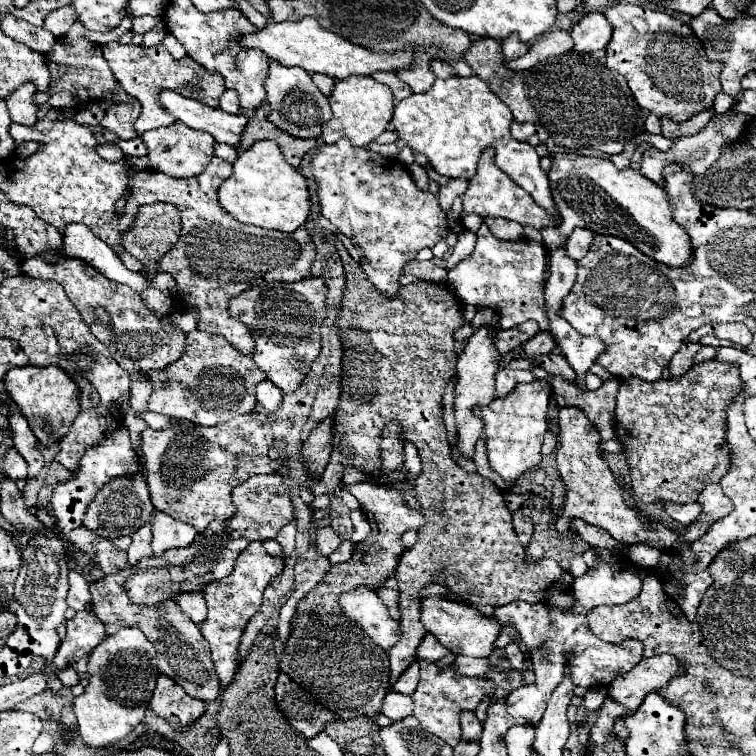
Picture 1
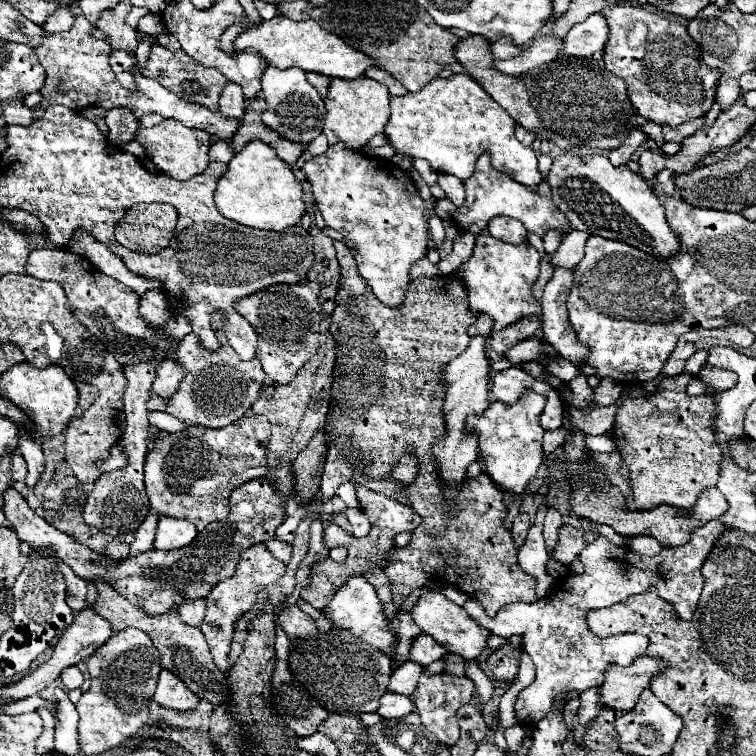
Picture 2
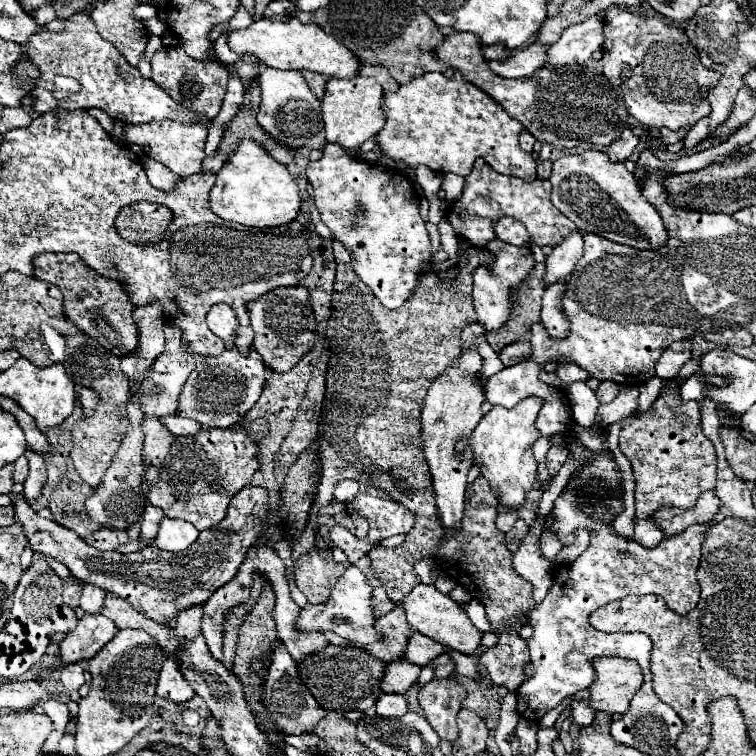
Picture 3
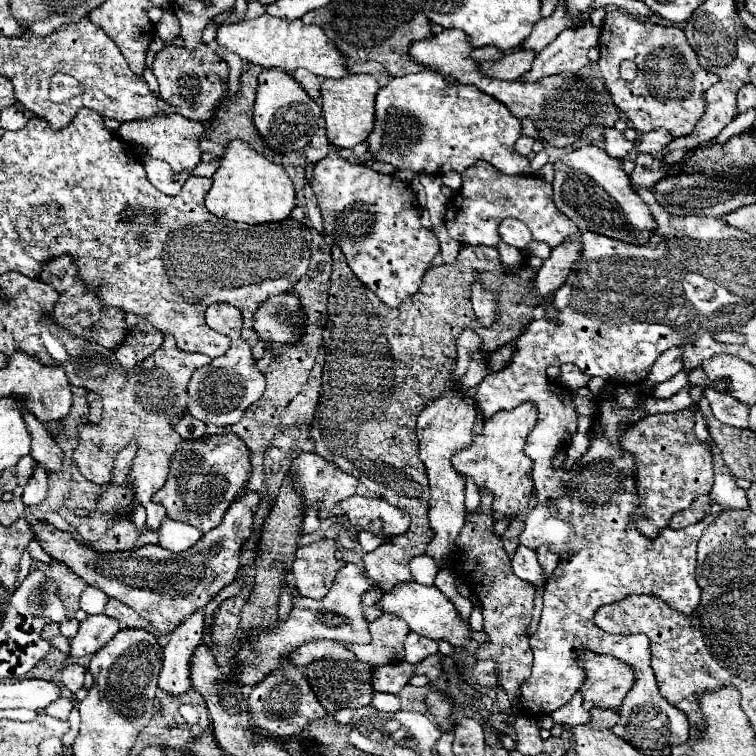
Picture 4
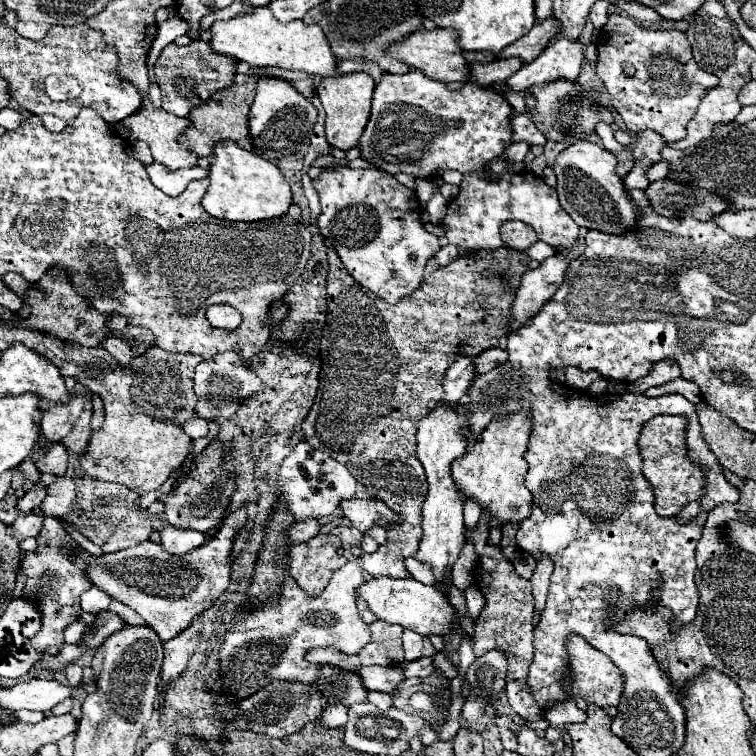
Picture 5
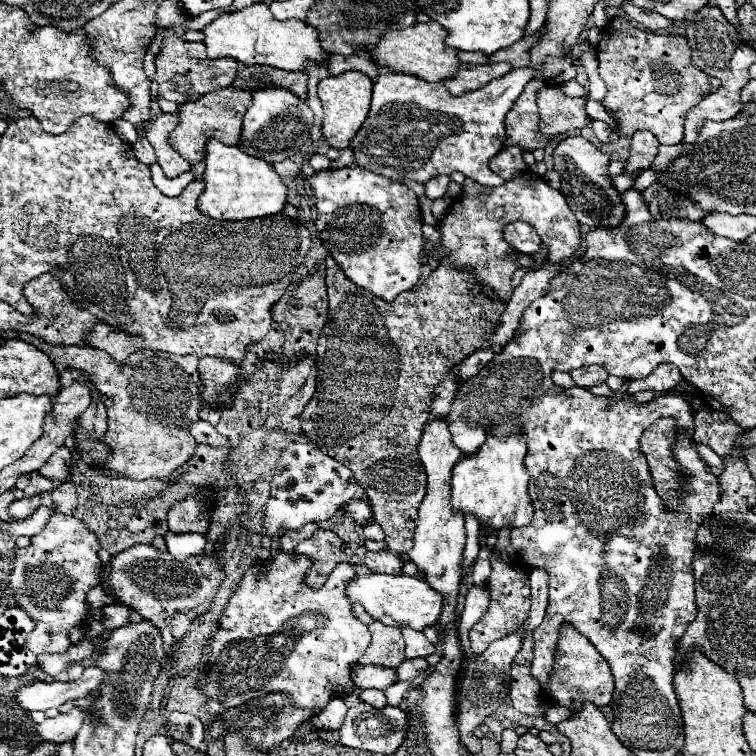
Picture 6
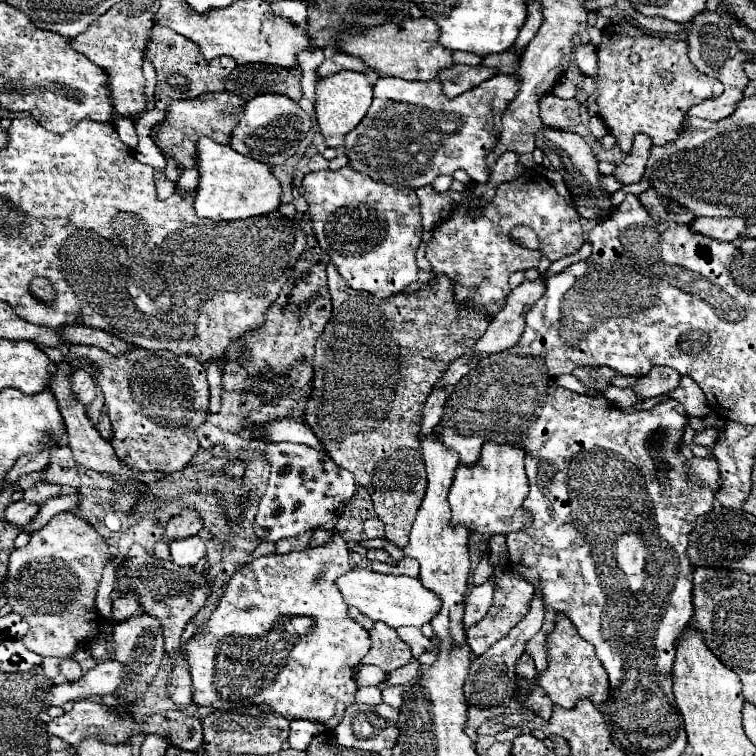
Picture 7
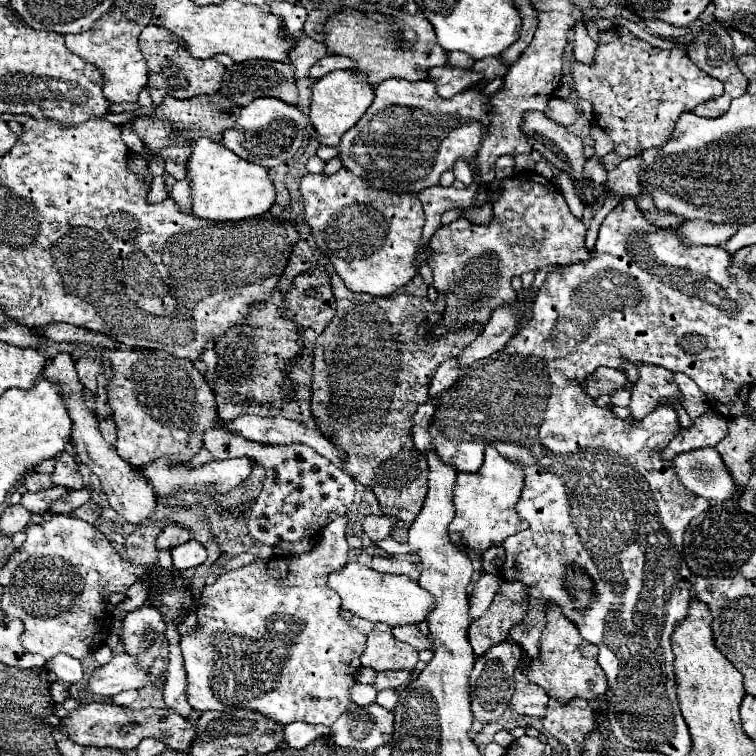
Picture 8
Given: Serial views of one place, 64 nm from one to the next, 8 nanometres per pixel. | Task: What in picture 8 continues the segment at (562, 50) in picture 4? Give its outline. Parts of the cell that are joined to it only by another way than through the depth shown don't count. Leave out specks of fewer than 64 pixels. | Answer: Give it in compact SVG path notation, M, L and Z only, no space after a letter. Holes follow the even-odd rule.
M390 78L384 80L382 84L376 86L374 102L368 108L368 112L358 120L354 128L350 128L342 140L340 140L340 158L344 162L344 168L348 168L352 174L366 178L368 184L380 190L388 192L412 192L418 194L420 190L428 186L436 186L442 172L452 170L456 160L466 160L472 172L478 172L478 148L482 142L482 136L488 128L488 100L504 86L502 78L494 78L492 82L478 86L478 88L468 88L466 92L456 94L450 100L444 100L436 94L436 86L430 80L422 82L408 82L400 78Z

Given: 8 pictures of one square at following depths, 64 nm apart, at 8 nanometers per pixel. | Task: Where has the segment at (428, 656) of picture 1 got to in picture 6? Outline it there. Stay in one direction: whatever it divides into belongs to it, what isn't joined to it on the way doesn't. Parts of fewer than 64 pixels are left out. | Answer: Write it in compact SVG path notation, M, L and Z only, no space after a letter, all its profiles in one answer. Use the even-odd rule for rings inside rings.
M402 628L402 636L406 642L406 658L420 658L436 652L434 644L430 644L422 632L416 632L412 628Z

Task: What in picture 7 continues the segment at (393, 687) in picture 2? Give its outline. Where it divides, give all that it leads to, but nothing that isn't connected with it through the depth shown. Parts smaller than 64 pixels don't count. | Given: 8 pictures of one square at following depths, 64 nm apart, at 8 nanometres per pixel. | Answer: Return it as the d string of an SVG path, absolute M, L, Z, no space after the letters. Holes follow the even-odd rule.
M360 664L356 668L356 672L354 672L354 682L356 682L358 688L362 688L362 686L378 686L378 684L382 684L386 680L386 676L388 676L388 672L380 670L376 666Z

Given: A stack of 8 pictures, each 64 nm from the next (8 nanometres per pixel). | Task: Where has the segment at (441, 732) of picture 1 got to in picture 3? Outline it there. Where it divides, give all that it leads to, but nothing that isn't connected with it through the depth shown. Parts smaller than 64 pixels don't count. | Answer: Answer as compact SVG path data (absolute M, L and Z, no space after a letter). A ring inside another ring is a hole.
M436 678L420 684L418 704L424 710L424 718L442 740L454 742L458 738L456 714L466 696L466 688L452 678Z

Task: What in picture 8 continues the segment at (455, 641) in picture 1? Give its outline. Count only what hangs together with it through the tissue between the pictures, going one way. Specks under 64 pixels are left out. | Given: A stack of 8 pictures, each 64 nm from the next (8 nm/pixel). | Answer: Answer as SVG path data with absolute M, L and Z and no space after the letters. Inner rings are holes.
M358 562L346 564L340 572L332 572L332 576L328 576L328 586L340 594L344 610L370 622L386 622L388 626L420 624L434 606L434 598L410 576L380 574Z

